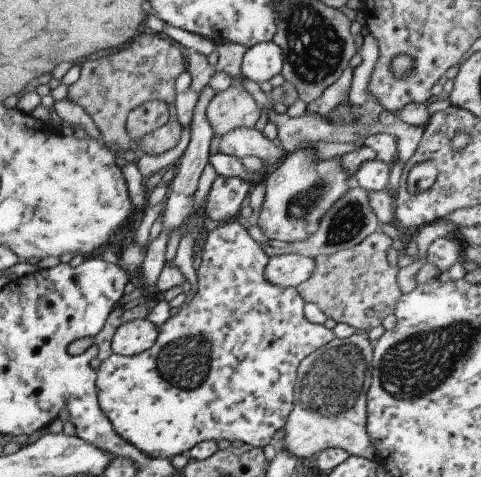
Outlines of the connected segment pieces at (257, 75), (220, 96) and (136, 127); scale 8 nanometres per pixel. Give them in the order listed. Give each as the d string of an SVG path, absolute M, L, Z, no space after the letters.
M270 41L249 47L241 60L241 75L258 85L280 74L281 68L280 49Z
M233 84L216 92L208 101L204 114L212 135L221 136L237 128L252 128L260 110L251 95Z
M148 101L137 106L127 114L125 129L131 139L140 139L144 135L160 128L168 118L168 109L163 102Z

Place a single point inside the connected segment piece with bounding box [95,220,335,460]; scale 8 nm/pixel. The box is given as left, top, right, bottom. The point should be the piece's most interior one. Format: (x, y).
(224, 367)

